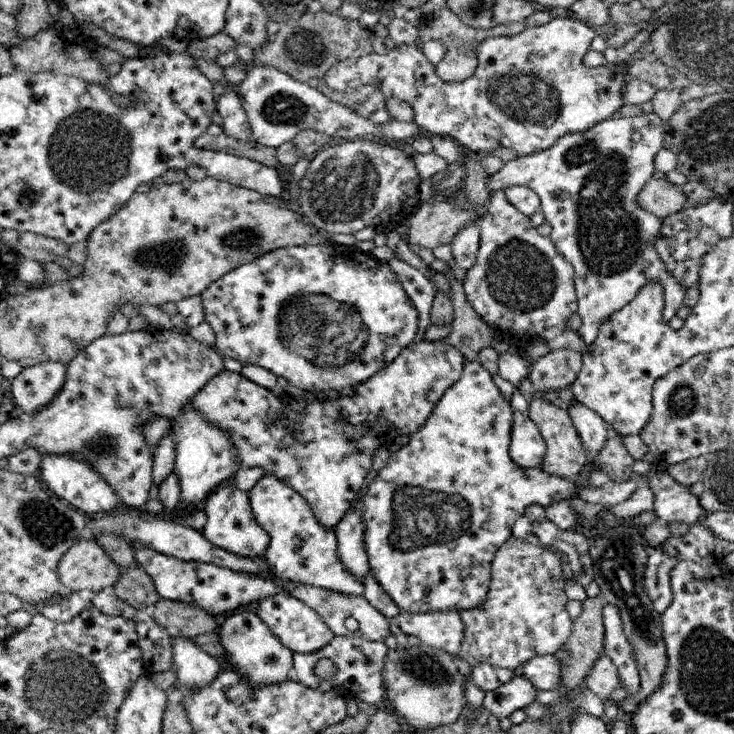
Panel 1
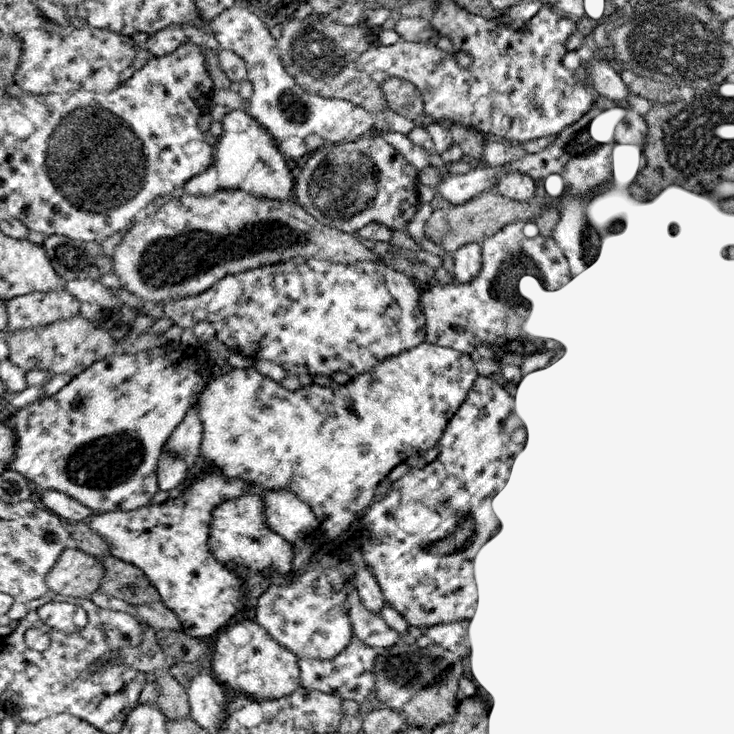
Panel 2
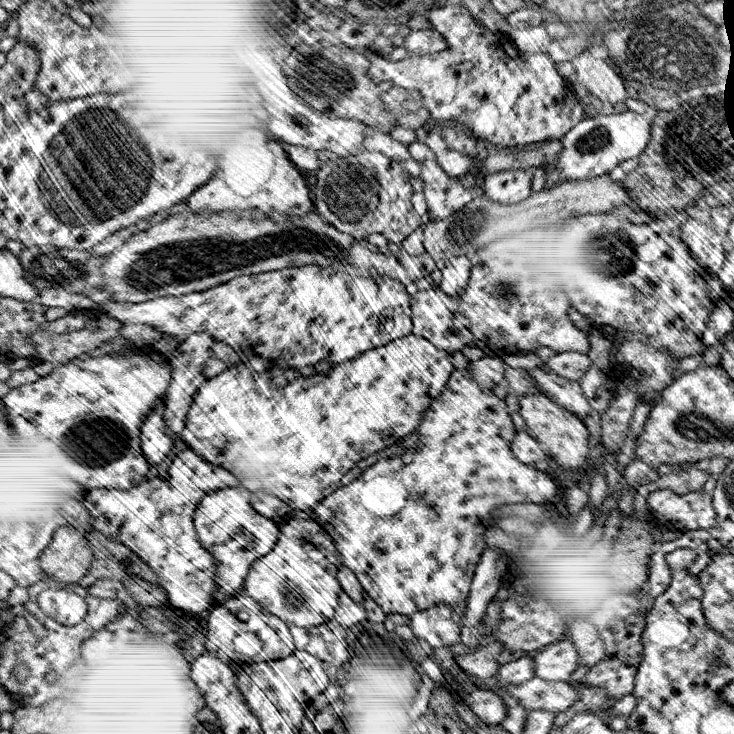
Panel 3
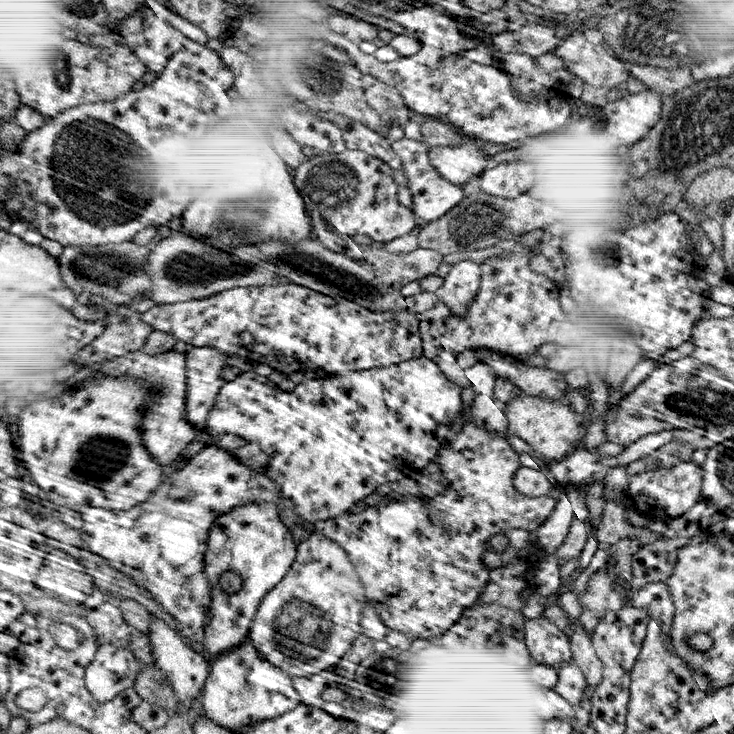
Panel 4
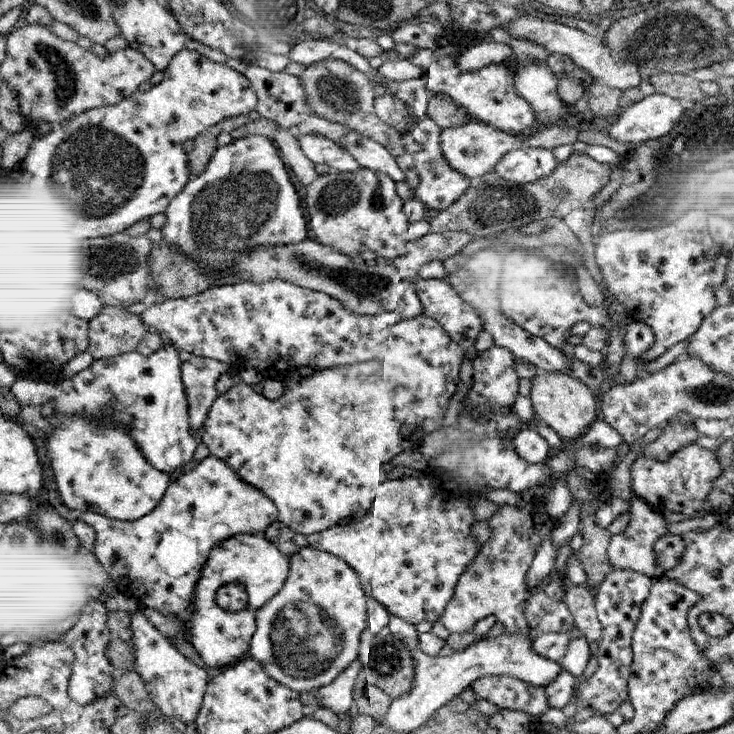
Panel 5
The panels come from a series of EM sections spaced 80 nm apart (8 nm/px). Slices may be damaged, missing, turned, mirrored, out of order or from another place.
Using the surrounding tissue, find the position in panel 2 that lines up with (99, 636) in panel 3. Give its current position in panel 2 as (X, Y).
(96, 651)

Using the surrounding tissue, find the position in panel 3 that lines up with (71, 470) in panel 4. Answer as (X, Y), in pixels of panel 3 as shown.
(74, 452)

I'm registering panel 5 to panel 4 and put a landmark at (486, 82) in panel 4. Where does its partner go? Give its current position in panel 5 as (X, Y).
(496, 72)

